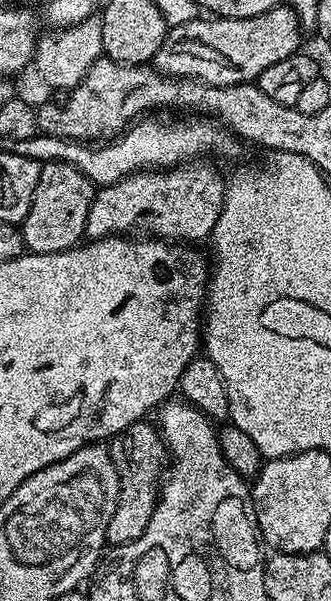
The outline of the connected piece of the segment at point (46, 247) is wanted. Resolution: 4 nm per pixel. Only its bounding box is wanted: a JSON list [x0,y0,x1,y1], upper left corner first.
[20,162,95,254]

